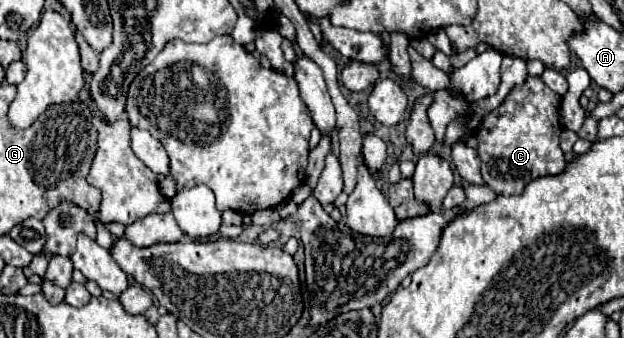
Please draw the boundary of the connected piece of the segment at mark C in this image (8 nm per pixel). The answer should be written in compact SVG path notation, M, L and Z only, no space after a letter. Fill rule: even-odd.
M529 76L529 80L521 86L515 88L499 108L491 110L487 116L483 116L479 128L477 128L477 140L479 140L479 158L481 158L481 174L485 184L495 190L497 194L503 196L513 196L521 194L523 188L543 176L557 176L565 172L567 160L563 150L559 148L559 134L561 134L561 122L559 122L559 104L561 96L553 92L549 86L539 76Z

